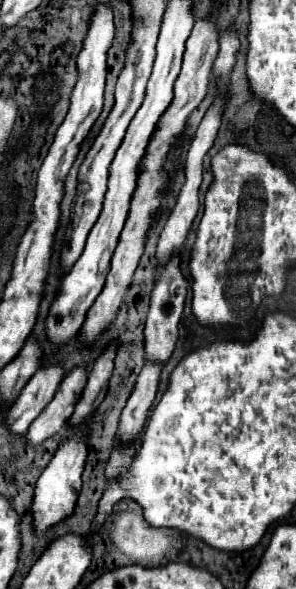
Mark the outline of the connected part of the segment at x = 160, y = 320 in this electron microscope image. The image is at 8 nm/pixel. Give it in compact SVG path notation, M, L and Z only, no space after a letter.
M179 257L167 263L167 269L157 277L155 289L151 293L151 309L145 323L145 361L159 361L159 365L167 365L175 343L179 339L179 319L183 315L183 305L187 297L187 279L181 275Z

